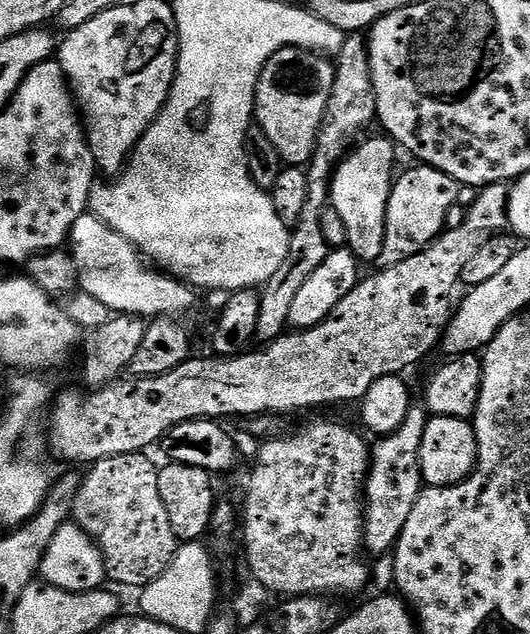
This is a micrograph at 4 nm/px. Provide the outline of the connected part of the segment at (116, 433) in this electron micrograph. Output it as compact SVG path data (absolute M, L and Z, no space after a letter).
M507 184L483 186L477 192L480 194L476 202L467 206L462 227L445 228L436 240L418 251L418 255L410 255L410 259L402 259L402 263L381 268L381 273L357 281L331 315L314 327L285 332L278 340L256 347L260 349L253 348L239 357L196 355L162 375L128 377L126 381L101 386L88 395L66 391L57 399L55 396L50 409L52 418L48 421L48 441L53 451L64 461L95 463L114 455L144 453L155 441L156 444L163 442L164 436L183 421L224 417L255 419L261 415L316 409L319 405L340 405L343 401L359 402L366 391L370 391L374 379L403 374L403 369L418 364L435 345L437 348L441 344L448 318L454 312L452 292L461 284L462 267L466 267L468 260L483 245L490 243L490 239L501 236L508 229L509 190Z

